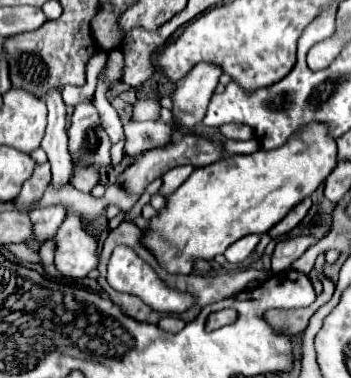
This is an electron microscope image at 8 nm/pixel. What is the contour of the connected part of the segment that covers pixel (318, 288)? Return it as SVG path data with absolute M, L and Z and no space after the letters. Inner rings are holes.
M320 254L315 261L314 268L308 274L316 294L320 294L323 290L322 283L318 279L318 276L323 273L323 266L325 264L325 254Z

